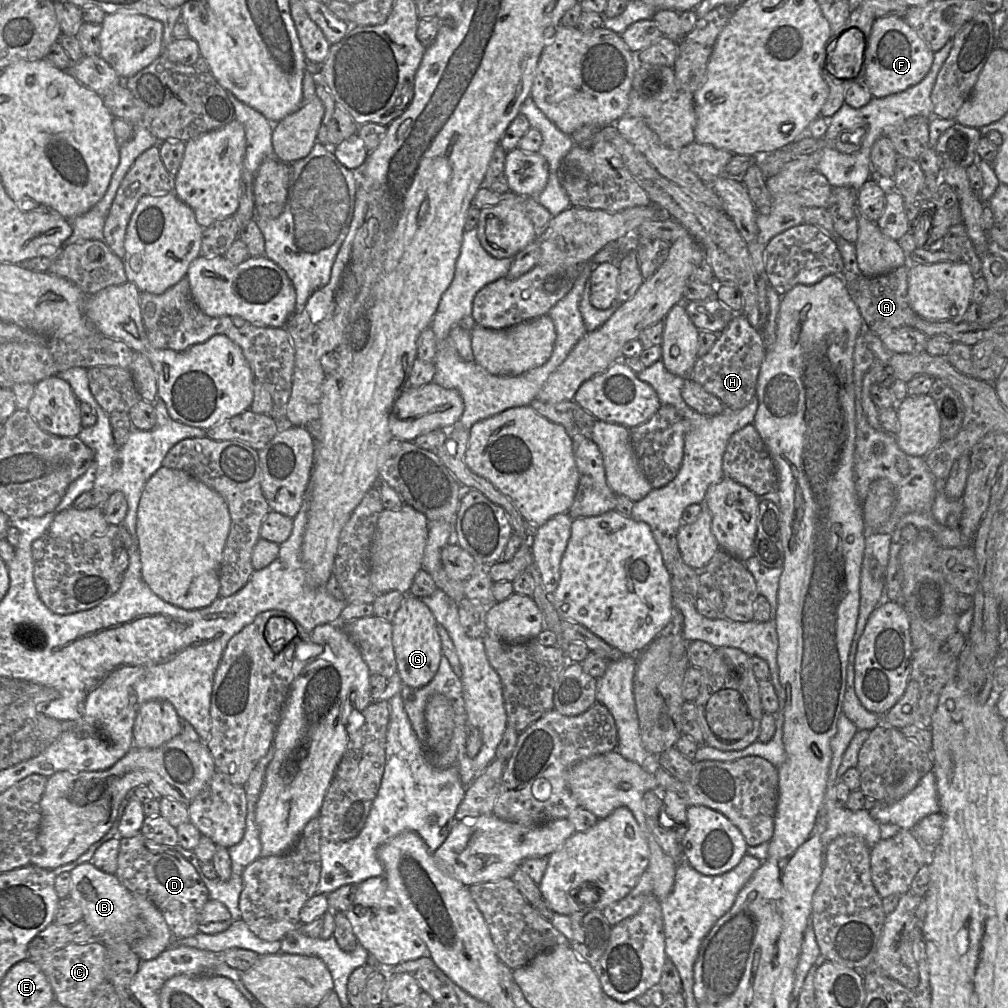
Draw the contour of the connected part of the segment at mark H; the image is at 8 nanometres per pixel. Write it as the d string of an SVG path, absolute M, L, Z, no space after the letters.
M735 313L717 337L712 348L695 363L692 379L715 395L725 409L744 408L755 396L758 373L765 355L760 331L753 328L742 313Z

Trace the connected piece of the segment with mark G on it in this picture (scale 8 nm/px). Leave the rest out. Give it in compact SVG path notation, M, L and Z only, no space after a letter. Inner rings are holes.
M405 595L391 624L397 672L402 683L411 688L421 688L427 685L434 678L442 656L441 640L437 630L438 623L432 612L420 598Z

